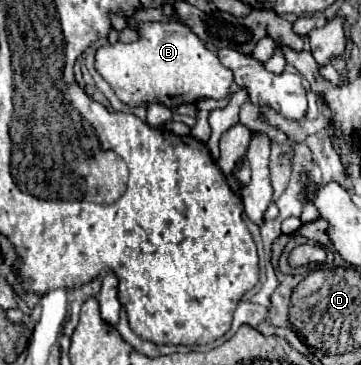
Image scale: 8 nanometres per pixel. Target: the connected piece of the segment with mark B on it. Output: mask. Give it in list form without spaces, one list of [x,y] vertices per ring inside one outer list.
[[[140,21],[136,25],[138,41],[132,43],[116,42],[106,44],[96,51],[96,69],[98,73],[110,83],[114,93],[120,97],[120,101],[128,105],[148,105],[148,103],[162,103],[170,109],[176,109],[178,105],[196,103],[198,99],[224,99],[230,91],[230,83],[234,81],[234,75],[230,69],[226,69],[218,55],[208,51],[206,45],[180,21]]]

